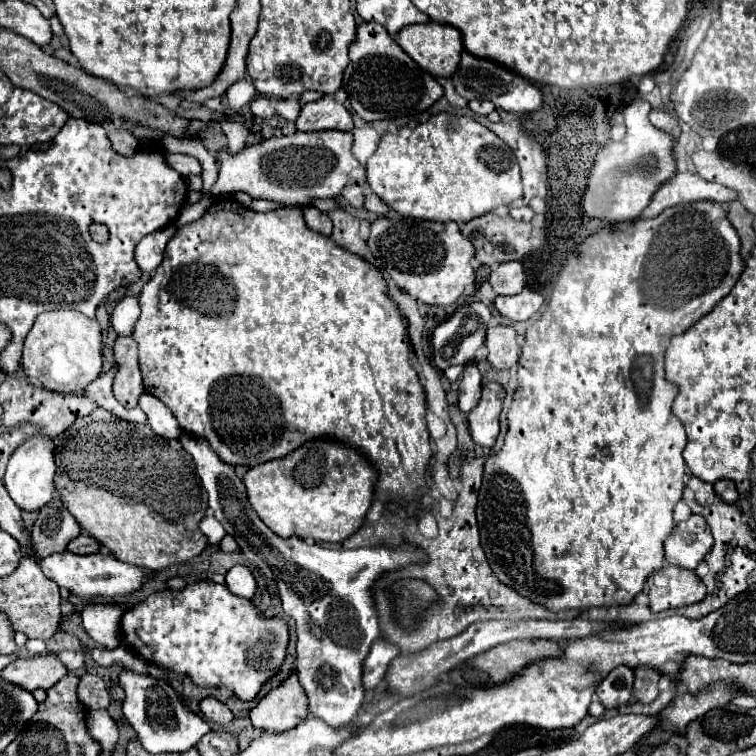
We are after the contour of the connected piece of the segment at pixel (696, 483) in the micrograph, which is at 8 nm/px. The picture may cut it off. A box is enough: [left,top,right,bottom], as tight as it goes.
[686,477,716,505]

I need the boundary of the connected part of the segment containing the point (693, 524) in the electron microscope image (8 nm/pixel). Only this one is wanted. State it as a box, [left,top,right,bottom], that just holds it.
[666,515,710,571]

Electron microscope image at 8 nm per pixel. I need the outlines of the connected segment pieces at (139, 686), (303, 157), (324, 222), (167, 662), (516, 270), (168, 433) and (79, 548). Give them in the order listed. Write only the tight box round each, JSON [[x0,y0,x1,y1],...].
[[120,669,210,755],[212,131,360,209],[304,207,332,237],[120,579,290,701],[488,261,526,295],[138,393,182,439],[66,535,100,553]]

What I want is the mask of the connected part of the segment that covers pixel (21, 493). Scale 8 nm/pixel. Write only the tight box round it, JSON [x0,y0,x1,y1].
[4,435,56,511]

